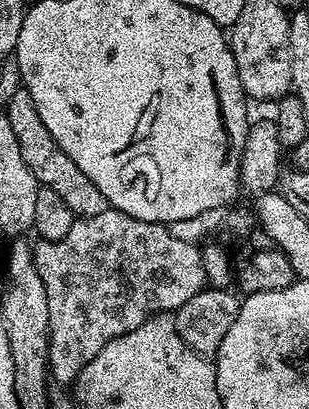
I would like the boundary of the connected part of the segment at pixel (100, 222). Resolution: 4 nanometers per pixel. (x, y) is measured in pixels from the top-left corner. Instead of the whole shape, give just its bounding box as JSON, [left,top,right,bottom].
[31,207,206,383]

